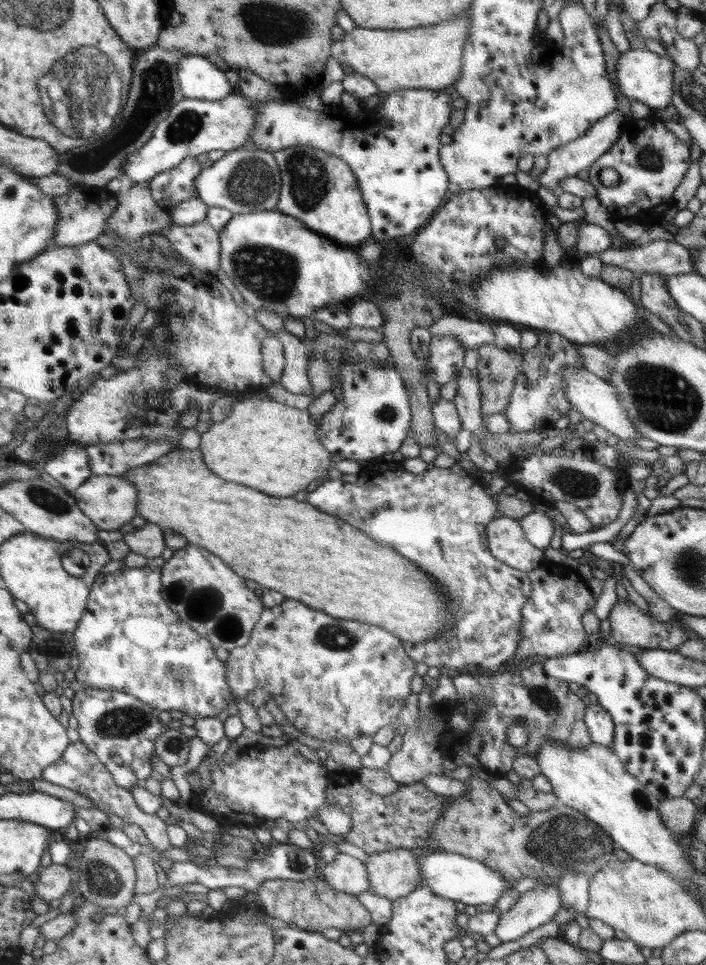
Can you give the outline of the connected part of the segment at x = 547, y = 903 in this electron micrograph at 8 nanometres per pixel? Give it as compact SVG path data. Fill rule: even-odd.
M558 882L547 884L545 888L534 887L525 892L514 907L499 915L494 934L500 942L516 940L531 930L553 920L553 916L562 909L562 899Z

